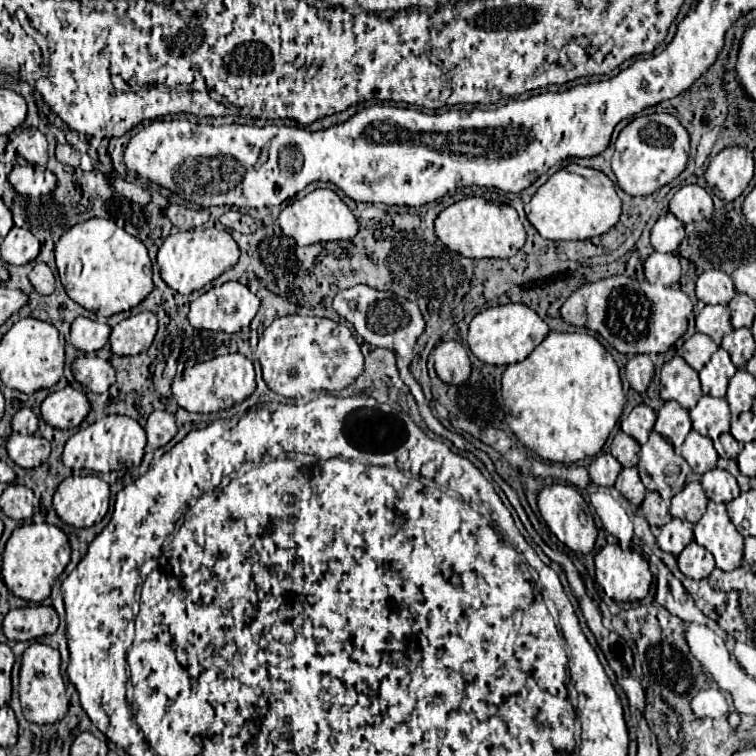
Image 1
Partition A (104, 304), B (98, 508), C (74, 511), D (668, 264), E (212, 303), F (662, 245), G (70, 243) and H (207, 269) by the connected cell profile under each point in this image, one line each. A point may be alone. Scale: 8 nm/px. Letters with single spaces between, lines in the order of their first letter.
A G
B C
D
E
F
H

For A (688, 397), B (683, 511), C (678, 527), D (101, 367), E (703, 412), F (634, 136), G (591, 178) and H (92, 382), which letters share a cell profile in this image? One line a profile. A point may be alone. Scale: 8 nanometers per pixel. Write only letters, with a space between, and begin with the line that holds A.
A
B
C
D H
E
F
G

